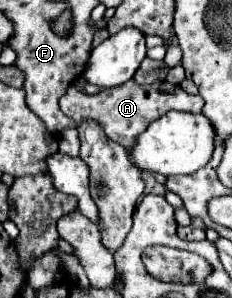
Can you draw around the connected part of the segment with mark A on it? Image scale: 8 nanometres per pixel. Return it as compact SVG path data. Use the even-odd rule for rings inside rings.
M130 79L120 87L104 89L96 95L86 95L78 91L74 85L70 85L68 91L60 97L60 109L76 125L80 125L82 121L98 121L98 125L104 125L106 135L124 147L130 147L136 141L138 133L142 133L146 125L150 125L164 113L172 109L178 109L184 113L200 113L202 107L204 107L204 101L200 95L190 95L182 91L180 85L172 85L168 81L152 83L152 85L138 85L136 81Z

